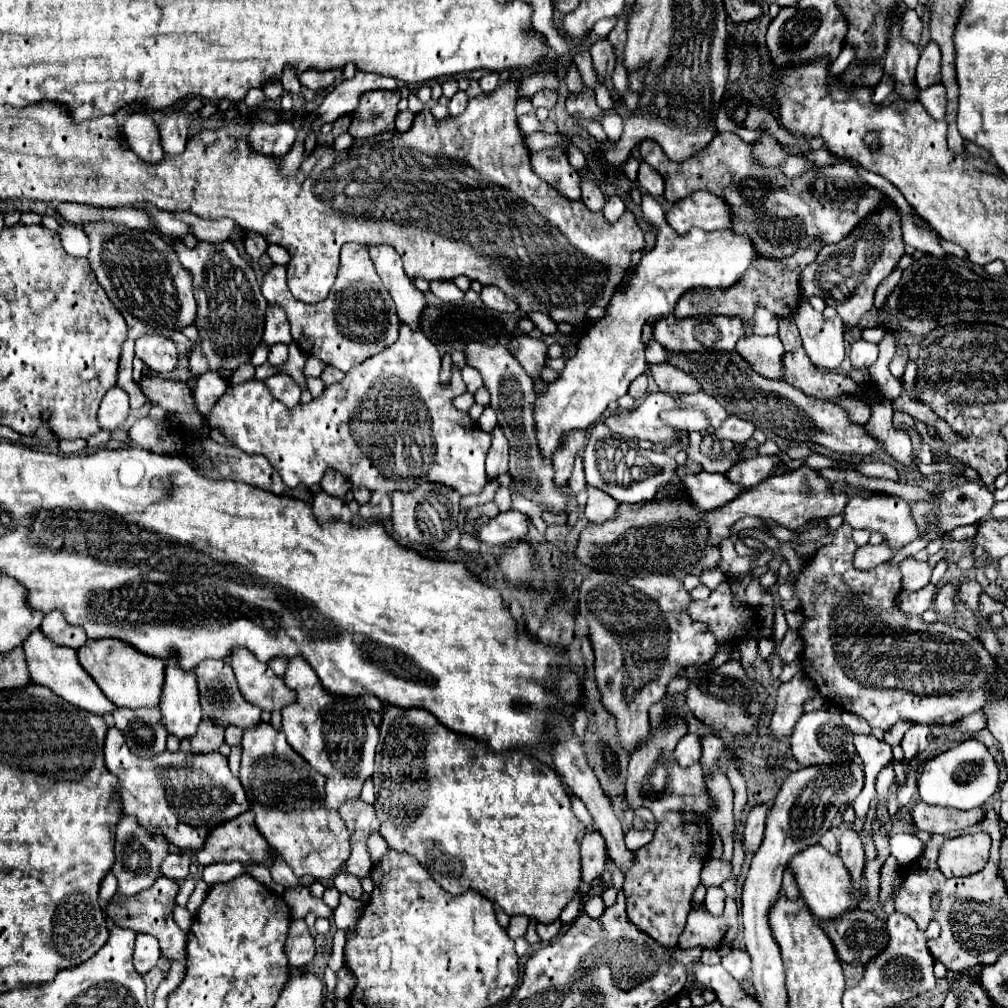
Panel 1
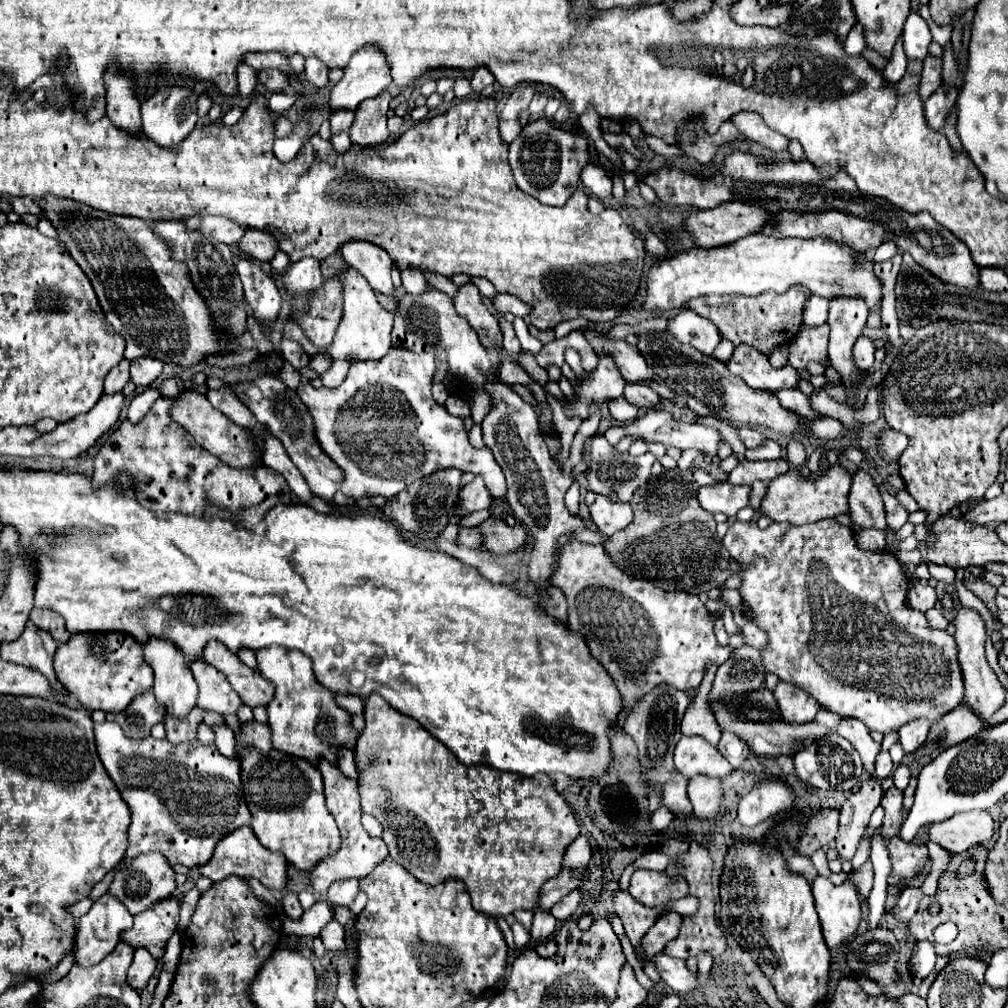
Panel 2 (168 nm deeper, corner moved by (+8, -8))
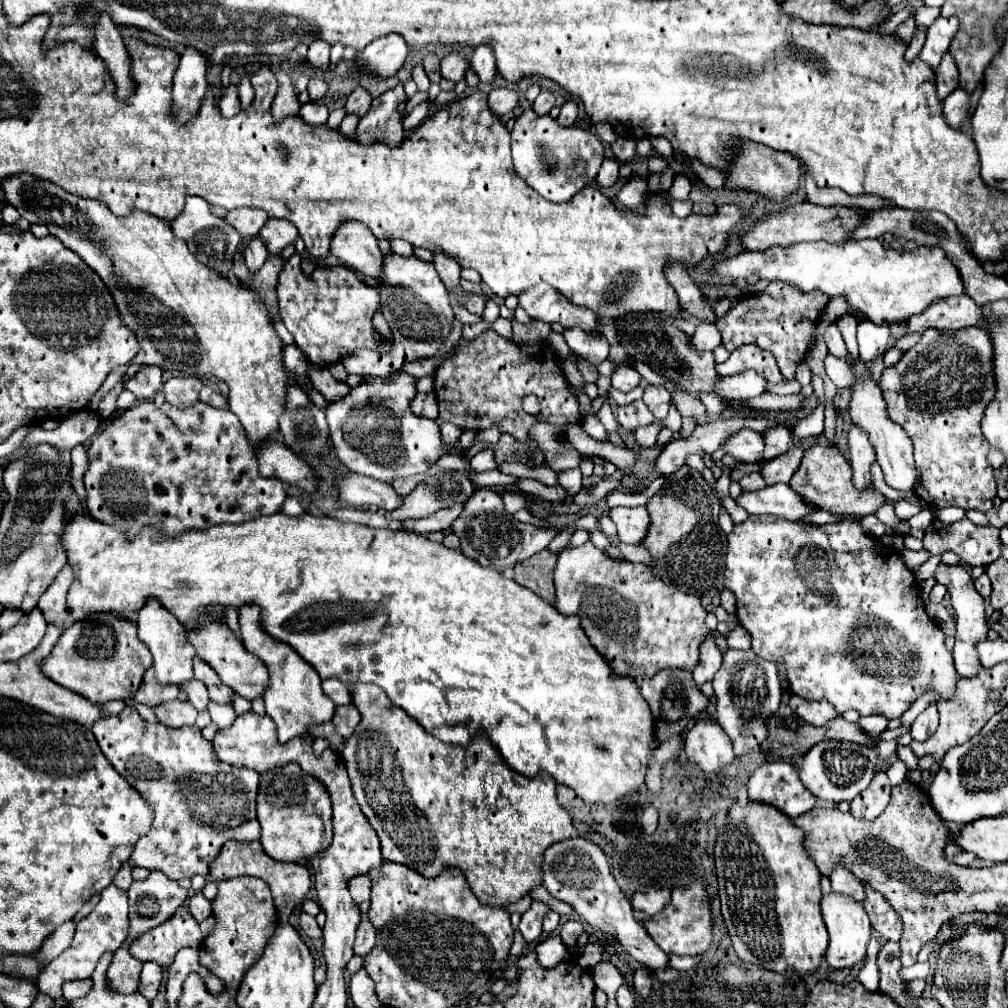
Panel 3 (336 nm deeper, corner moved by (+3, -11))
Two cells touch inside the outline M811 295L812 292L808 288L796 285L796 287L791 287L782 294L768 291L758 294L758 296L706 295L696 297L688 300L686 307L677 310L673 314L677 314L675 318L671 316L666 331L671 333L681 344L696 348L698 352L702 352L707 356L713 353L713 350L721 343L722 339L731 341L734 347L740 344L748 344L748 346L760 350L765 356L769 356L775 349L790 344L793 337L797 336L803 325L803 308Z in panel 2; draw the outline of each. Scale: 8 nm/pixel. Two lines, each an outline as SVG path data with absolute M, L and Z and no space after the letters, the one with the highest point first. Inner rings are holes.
M796 285L791 287L785 293L779 294L773 291L758 294L758 296L745 295L706 295L688 300L686 308L695 311L702 318L709 319L720 331L721 339L731 341L734 347L740 344L748 344L753 348L760 350L765 356L772 354L775 349L788 345L797 336L799 329L803 325L803 308L807 303L808 297L812 292L805 286Z
M686 307L677 310L673 315L676 314L675 318L671 316L669 319L666 331L681 344L710 356L722 340L717 326Z

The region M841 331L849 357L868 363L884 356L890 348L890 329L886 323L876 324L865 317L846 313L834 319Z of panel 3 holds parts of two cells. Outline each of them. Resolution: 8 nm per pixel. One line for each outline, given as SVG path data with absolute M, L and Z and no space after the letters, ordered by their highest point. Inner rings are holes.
M846 313L834 319L833 324L837 324L838 330L841 331L843 341L846 344L849 357L859 358L859 346L857 343L857 325L860 317Z
M860 317L857 325L857 343L859 359L868 363L884 356L890 348L890 329L886 323L876 324L865 317Z

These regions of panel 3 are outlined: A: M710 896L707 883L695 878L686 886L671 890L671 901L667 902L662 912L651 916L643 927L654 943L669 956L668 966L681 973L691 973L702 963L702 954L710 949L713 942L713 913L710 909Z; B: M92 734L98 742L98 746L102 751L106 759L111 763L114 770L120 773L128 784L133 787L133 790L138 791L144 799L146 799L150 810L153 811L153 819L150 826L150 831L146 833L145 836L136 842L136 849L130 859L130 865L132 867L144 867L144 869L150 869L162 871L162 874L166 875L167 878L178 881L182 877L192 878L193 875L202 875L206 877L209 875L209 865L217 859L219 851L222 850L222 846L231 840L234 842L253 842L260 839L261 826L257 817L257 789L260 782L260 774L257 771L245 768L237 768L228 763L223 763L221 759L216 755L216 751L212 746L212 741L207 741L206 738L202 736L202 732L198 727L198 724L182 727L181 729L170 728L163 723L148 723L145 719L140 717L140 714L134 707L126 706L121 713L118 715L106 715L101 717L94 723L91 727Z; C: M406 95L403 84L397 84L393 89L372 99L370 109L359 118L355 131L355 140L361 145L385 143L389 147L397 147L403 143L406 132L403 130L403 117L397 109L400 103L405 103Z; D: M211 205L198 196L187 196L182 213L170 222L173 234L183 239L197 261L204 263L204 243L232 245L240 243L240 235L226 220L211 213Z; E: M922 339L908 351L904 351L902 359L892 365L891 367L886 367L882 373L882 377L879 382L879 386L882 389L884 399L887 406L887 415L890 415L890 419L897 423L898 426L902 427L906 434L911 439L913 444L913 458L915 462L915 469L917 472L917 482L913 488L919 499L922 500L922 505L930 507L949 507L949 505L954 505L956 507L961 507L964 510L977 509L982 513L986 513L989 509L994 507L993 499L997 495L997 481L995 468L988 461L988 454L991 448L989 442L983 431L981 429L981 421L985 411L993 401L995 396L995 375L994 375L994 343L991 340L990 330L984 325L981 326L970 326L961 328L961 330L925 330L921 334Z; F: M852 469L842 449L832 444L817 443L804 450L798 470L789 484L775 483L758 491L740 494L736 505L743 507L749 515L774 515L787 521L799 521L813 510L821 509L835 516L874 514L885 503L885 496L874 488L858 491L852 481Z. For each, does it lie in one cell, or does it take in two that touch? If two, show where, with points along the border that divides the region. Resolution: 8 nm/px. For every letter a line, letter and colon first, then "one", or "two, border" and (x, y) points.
A: two, border (701, 954), (671, 954), (669, 956)
B: one
C: one
D: one
E: one
F: two, border (789, 483), (795, 492), (813, 509)

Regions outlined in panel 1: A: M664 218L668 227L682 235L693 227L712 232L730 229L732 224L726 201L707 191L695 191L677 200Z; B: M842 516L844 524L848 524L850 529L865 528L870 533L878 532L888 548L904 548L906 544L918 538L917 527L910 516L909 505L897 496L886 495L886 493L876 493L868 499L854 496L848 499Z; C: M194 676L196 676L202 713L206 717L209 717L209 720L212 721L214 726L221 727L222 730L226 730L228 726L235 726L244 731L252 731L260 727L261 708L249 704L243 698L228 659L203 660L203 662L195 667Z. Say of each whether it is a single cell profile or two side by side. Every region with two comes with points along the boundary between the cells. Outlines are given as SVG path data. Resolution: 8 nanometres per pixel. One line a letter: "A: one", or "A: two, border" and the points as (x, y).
A: one
B: one
C: one

